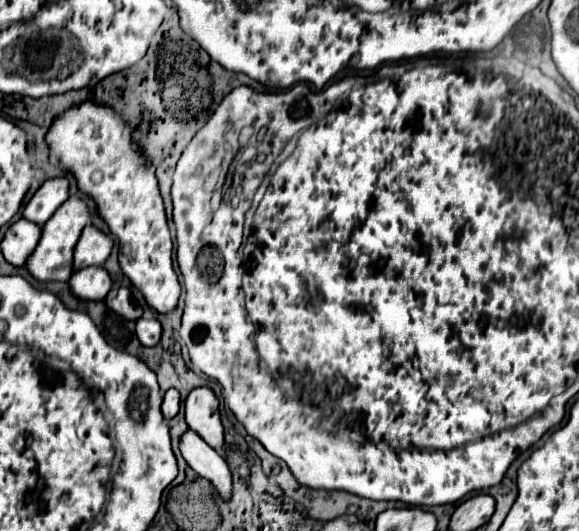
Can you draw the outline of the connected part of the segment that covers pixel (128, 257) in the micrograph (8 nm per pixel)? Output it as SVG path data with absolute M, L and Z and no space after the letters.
M81 102L79 106L71 106L63 114L57 114L45 134L45 146L49 148L51 162L73 174L77 190L93 198L99 216L119 240L121 272L159 314L175 310L181 286L173 270L173 240L167 226L165 206L155 166L149 162L143 146L135 142L131 126L123 122L121 114L107 110L103 104Z

